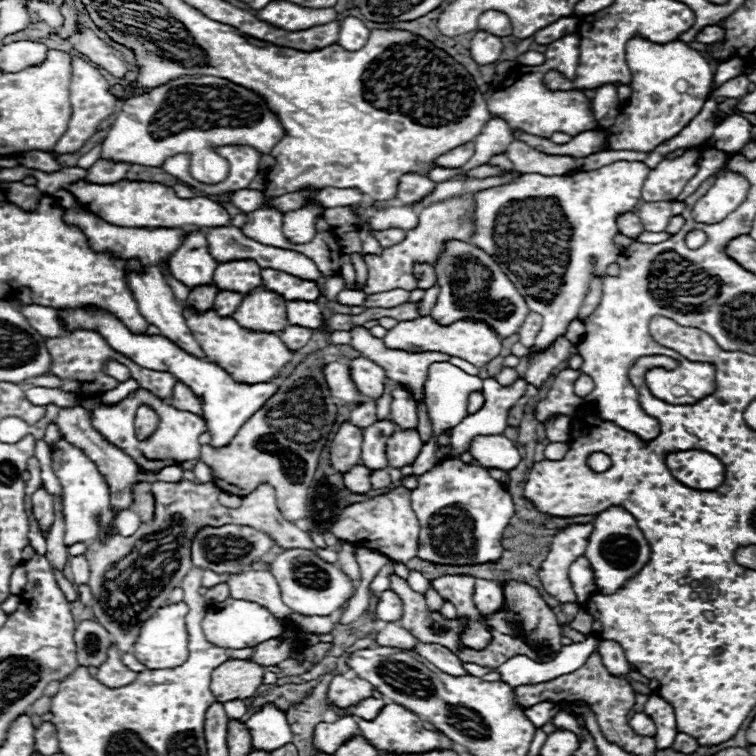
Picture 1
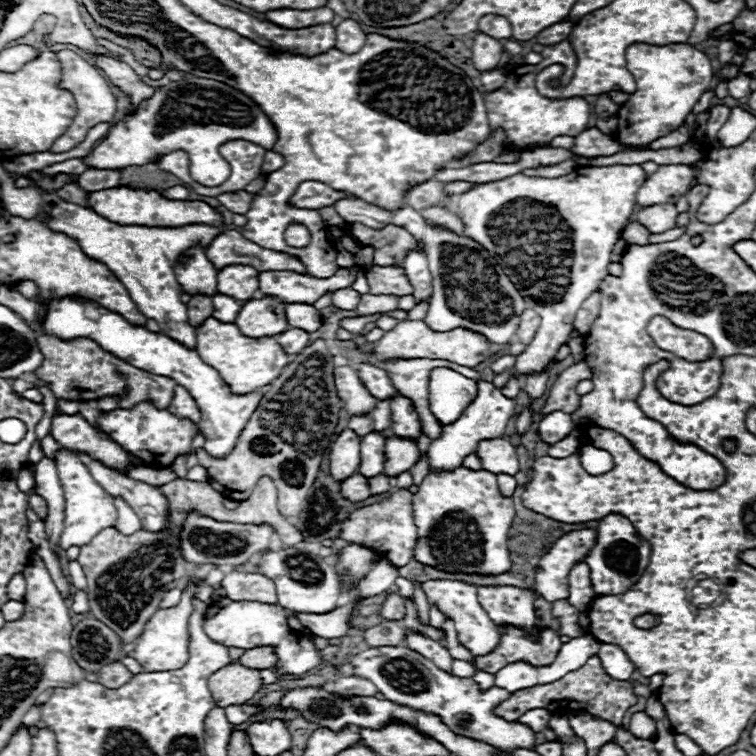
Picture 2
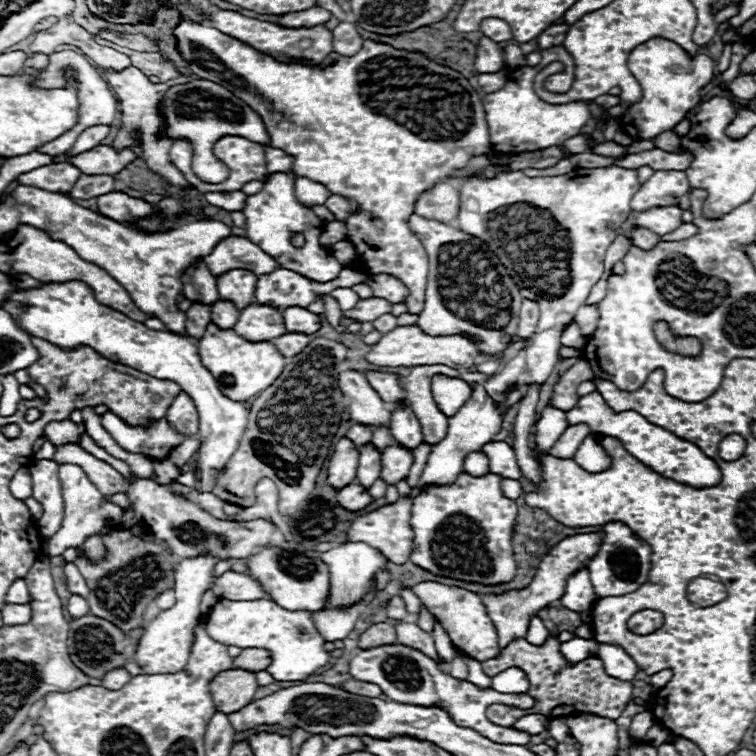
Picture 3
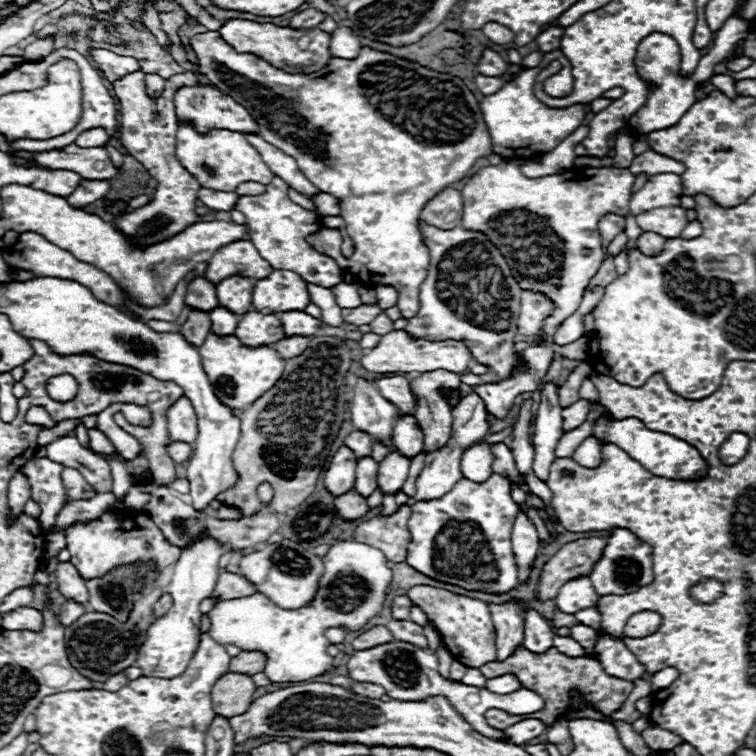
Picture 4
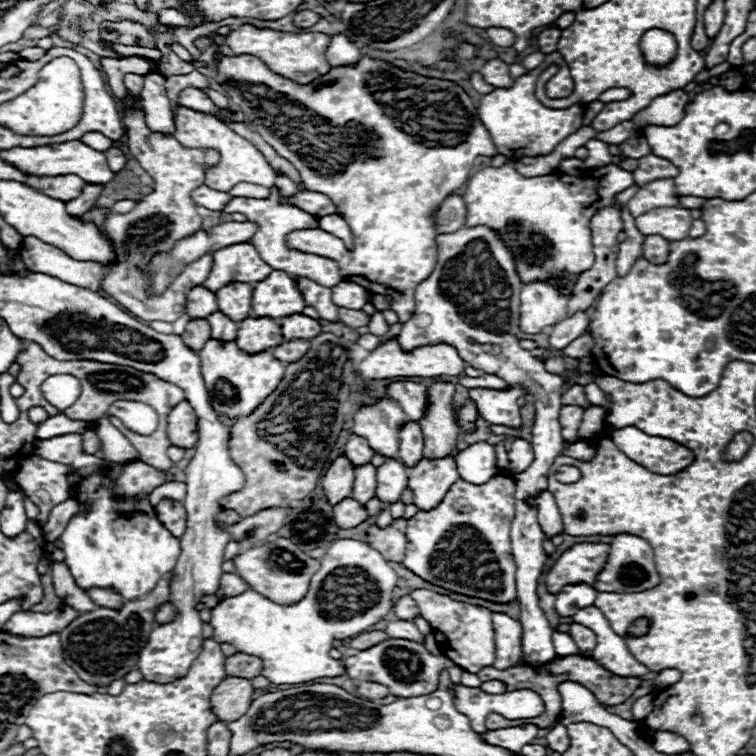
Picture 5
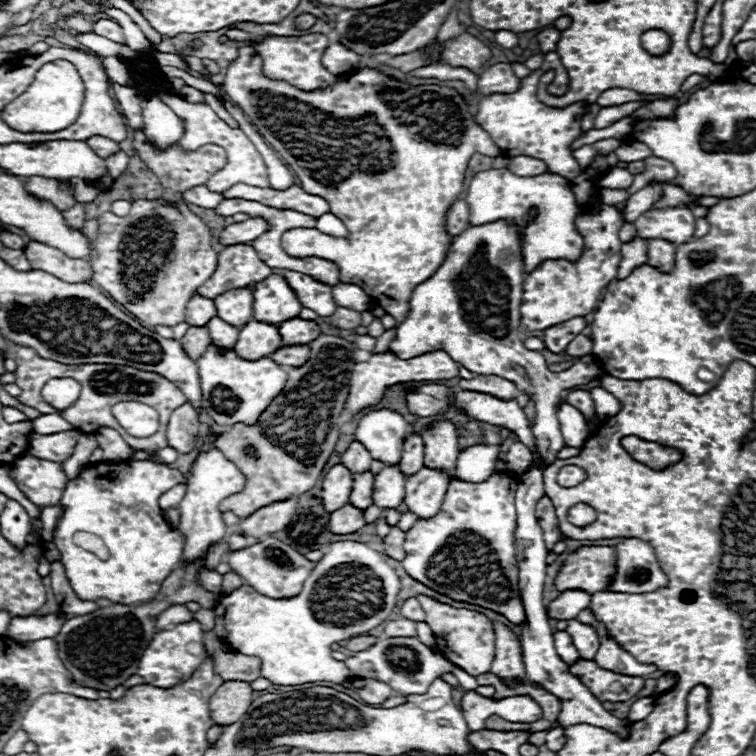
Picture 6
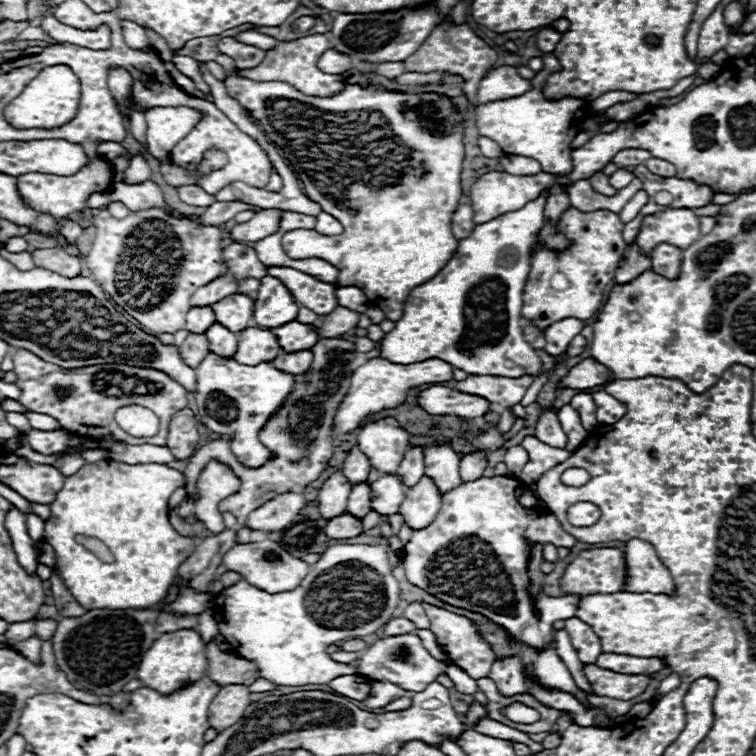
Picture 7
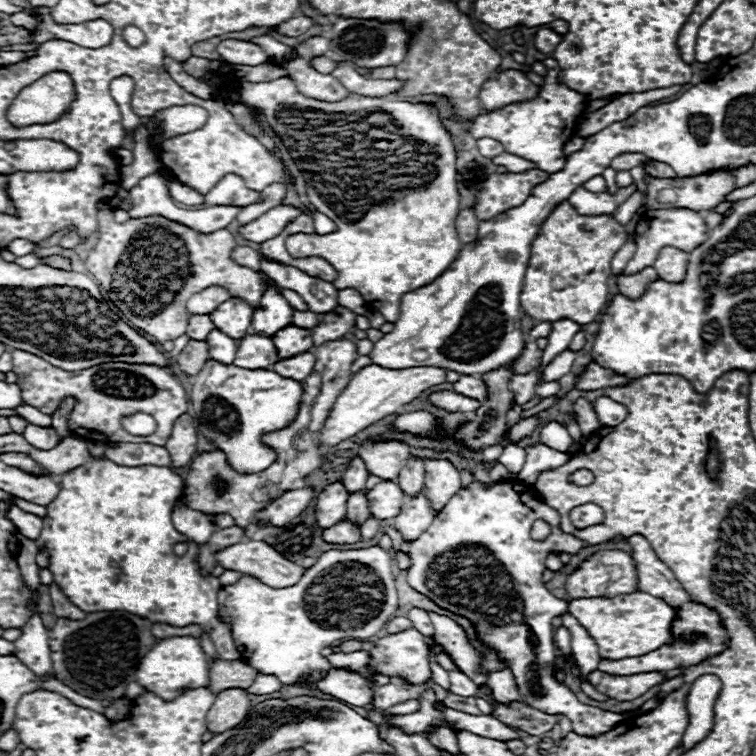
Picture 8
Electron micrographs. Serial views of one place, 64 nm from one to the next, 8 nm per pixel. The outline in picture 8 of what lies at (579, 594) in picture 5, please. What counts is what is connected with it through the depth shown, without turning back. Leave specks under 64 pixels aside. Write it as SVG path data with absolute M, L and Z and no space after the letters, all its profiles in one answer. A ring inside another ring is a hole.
M470 482L466 488L460 488L454 498L438 512L434 522L426 532L422 532L414 542L410 542L410 568L406 570L408 584L428 596L432 602L438 606L462 614L468 620L476 624L478 636L492 648L498 650L500 660L504 660L516 678L516 684L524 696L524 700L546 712L546 714L564 714L574 722L574 730L578 734L586 736L598 736L602 732L612 730L618 722L622 722L622 714L606 712L594 706L582 704L564 684L554 680L554 664L556 664L556 654L554 654L554 636L552 636L552 618L562 616L568 612L570 602L560 600L552 596L544 582L542 582L542 572L544 572L544 560L550 552L560 554L576 554L586 542L578 540L572 534L566 534L560 530L560 516L554 508L546 506L544 502L536 500L532 496L532 490L522 484L522 482L496 482L492 486L484 486L482 482ZM534 520L546 520L552 528L550 536L546 540L532 540L530 530Z

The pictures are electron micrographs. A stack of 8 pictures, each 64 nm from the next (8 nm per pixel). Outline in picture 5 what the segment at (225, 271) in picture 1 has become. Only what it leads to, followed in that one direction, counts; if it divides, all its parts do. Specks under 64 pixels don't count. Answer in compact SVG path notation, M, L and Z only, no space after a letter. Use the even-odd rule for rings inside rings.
M230 282L218 290L216 302L218 310L240 322L252 314L252 286L248 282Z

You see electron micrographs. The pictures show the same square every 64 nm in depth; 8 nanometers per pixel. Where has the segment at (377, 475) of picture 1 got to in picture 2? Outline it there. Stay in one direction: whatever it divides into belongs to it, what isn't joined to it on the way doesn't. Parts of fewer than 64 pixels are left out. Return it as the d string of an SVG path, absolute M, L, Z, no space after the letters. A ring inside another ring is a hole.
M378 474L370 480L370 492L372 494L382 494L382 492L388 492L390 486L388 486L388 476L386 474Z

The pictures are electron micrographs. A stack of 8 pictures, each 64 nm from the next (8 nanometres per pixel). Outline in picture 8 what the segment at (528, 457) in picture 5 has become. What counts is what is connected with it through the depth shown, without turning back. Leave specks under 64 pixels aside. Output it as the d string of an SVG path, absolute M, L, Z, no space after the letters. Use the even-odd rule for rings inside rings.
M514 444L506 446L506 450L500 456L500 464L504 464L512 474L520 472L524 462L526 462L526 450L520 446L514 446Z

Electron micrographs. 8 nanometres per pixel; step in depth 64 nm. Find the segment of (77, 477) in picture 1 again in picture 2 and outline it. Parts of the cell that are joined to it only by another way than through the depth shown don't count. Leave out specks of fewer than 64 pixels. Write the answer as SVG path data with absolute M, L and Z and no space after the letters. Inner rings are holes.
M58 448L56 456L56 470L64 488L64 498L66 498L66 506L64 506L64 532L60 538L60 546L64 550L68 550L70 546L84 546L88 544L100 530L114 526L116 524L116 506L114 506L113 496L104 492L104 488L92 478L90 470L84 466L84 462L80 462L80 458L70 450L70 448Z

